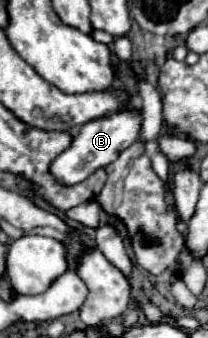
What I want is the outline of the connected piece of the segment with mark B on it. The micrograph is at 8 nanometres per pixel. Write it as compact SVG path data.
M139 108L119 110L111 116L103 116L103 118L95 118L91 122L87 122L79 130L79 134L73 138L71 146L61 156L55 158L55 162L51 164L51 174L67 186L83 182L97 168L103 168L103 166L111 164L127 146L131 146L137 140L139 130L141 130L141 122L143 122L143 118L141 118Z

